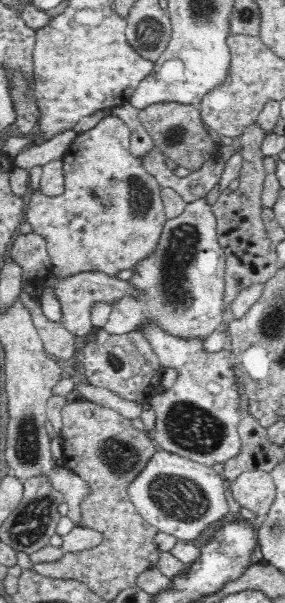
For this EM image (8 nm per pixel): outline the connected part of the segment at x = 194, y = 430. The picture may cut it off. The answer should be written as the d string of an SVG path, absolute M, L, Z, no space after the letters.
M155 318L143 320L139 325L139 330L154 349L162 367L169 367L177 371L174 384L151 399L151 404L155 406L157 421L155 421L155 431L151 431L149 435L156 442L158 449L185 456L187 459L211 467L235 457L241 451L238 427L243 406L241 406L235 362L232 360L234 355L229 346L224 347L221 351L207 351L205 338L201 336L187 338L187 336L171 334L169 330L159 326Z

